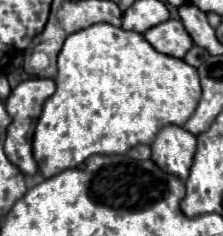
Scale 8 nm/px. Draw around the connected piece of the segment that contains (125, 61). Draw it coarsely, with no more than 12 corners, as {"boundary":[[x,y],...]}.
{"boundary":[[141,33],[69,35],[33,139],[43,177],[151,145],[201,97]]}

